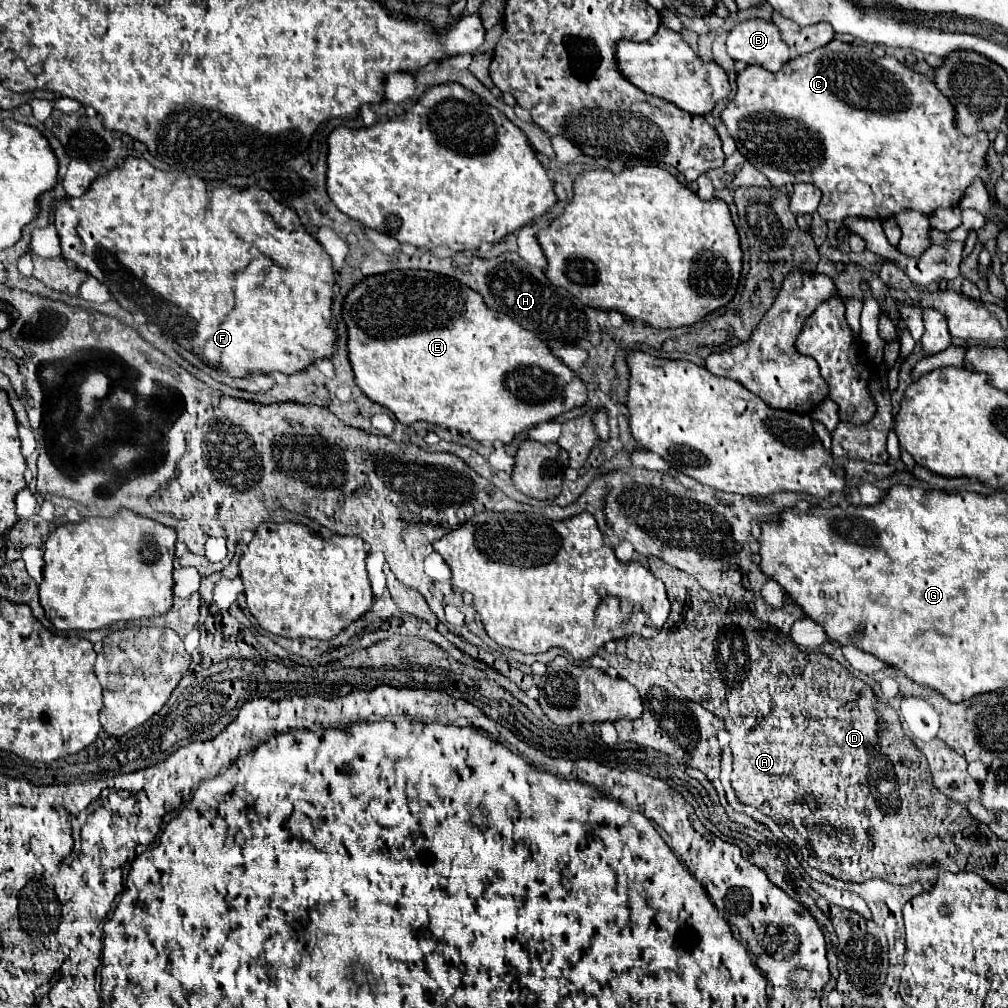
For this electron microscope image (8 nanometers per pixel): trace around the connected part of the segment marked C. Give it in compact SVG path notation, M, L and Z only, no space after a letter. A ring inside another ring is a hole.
M832 40L828 46L822 46L810 54L792 58L790 62L786 62L782 66L780 72L768 72L760 66L746 66L742 72L738 72L736 78L736 94L734 100L722 110L720 120L726 126L728 134L738 142L738 152L744 154L748 158L748 162L760 170L774 188L782 188L788 184L798 184L798 182L810 182L816 188L822 190L822 218L826 222L842 222L846 216L860 216L860 218L892 218L902 210L916 210L920 214L932 214L938 208L954 208L958 206L964 190L970 186L970 182L980 176L982 180L990 178L990 172L986 168L986 150L990 146L988 134L986 132L978 132L976 136L962 136L956 128L954 128L954 110L952 104L942 98L942 94L938 94L936 86L932 80L928 80L926 76L912 72L910 68L906 68L904 64L900 64L896 58L892 56L884 56L878 58L874 56L874 52L864 46L864 44L846 44L840 40Z

